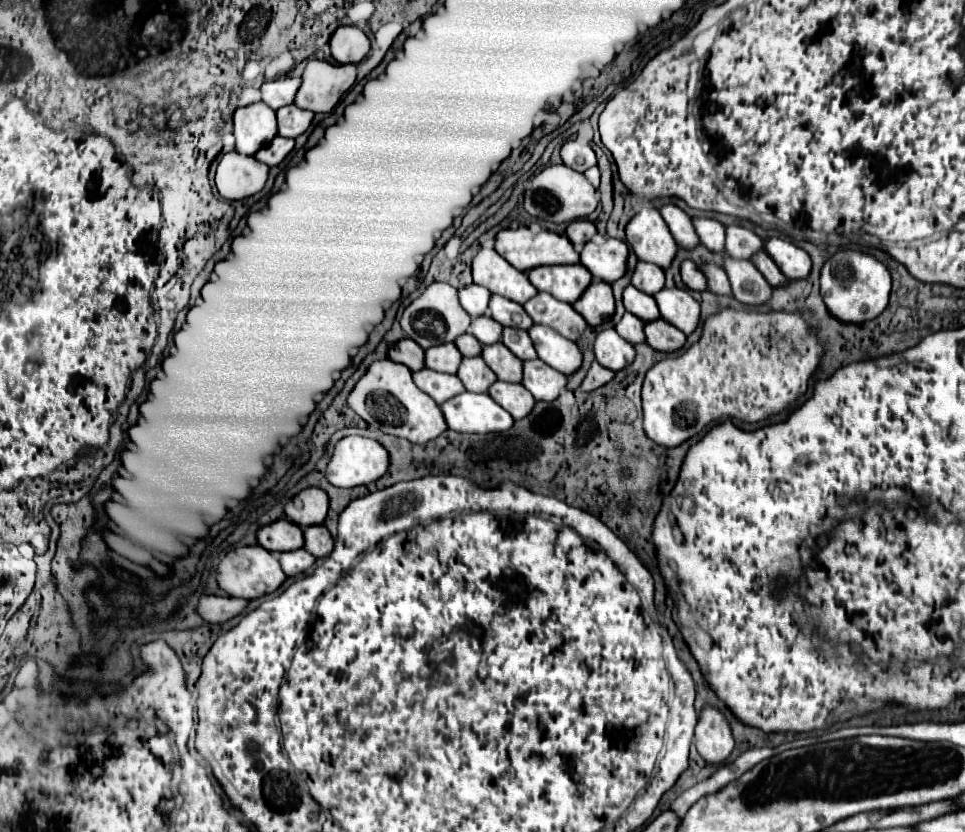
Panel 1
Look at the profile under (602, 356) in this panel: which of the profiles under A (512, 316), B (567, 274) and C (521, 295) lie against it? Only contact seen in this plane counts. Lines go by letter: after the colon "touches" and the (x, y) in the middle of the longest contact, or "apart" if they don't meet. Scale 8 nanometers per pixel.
A: apart
B: apart
C: apart

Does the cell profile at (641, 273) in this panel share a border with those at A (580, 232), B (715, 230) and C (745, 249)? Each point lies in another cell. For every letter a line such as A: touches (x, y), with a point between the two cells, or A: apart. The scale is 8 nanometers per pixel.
A: apart
B: apart
C: apart

